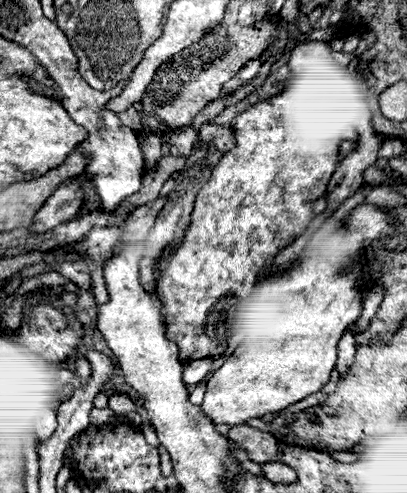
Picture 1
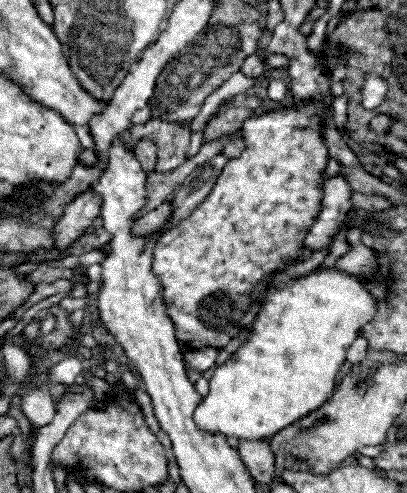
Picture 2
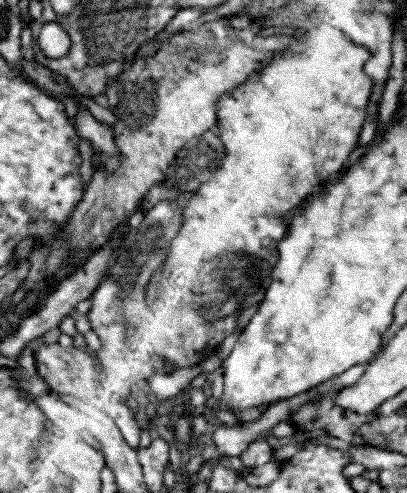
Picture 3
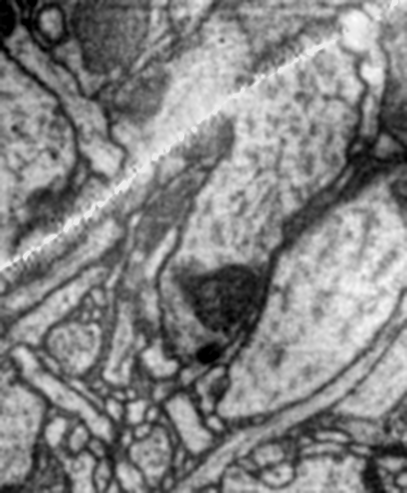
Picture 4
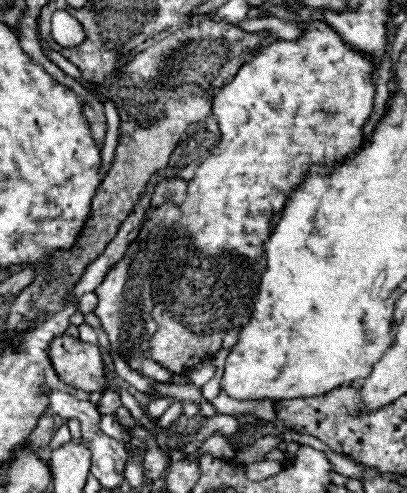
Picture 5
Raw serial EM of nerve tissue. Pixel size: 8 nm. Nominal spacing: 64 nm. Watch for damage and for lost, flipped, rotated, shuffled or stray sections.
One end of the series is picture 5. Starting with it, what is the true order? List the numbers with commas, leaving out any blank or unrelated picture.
5, 3, 4, 1, 2

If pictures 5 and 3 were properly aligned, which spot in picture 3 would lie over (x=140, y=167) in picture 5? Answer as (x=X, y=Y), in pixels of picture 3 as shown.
(x=127, y=179)

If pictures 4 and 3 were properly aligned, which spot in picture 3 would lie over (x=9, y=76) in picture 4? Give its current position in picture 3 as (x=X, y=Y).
(x=9, y=85)

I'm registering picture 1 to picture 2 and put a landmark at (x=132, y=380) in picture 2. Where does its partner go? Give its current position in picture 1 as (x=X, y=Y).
(x=131, y=395)

